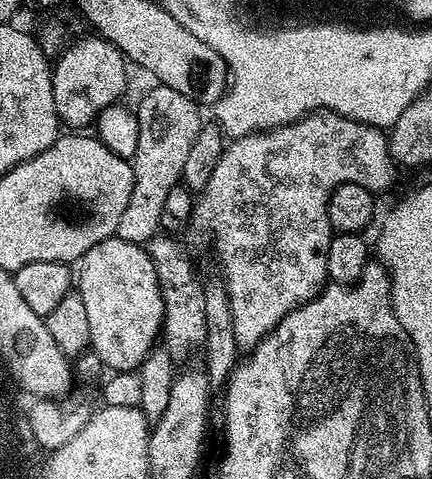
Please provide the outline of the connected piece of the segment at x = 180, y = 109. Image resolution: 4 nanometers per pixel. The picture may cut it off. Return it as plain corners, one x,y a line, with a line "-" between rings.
162,84
153,86
153,89
142,98
141,105
135,108
139,142
131,158
133,165
131,198
127,198
127,210
123,210
123,218
119,218
119,226
115,233
119,239
145,246
162,231
160,218
166,205
167,194
171,193
173,186
181,183
187,154
191,151
191,145
203,125
200,111
202,112
202,109
197,101
187,98
187,94
179,94
179,90
171,90

